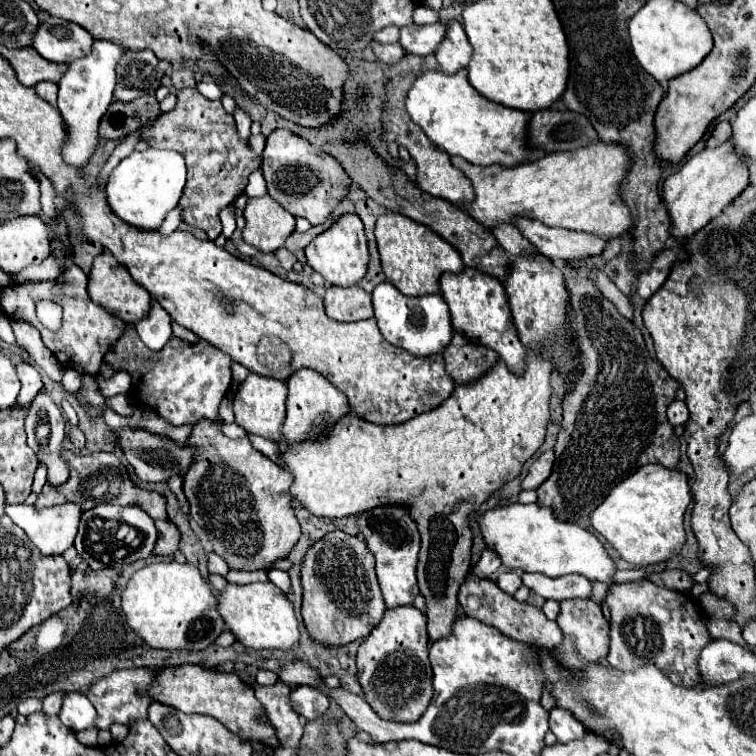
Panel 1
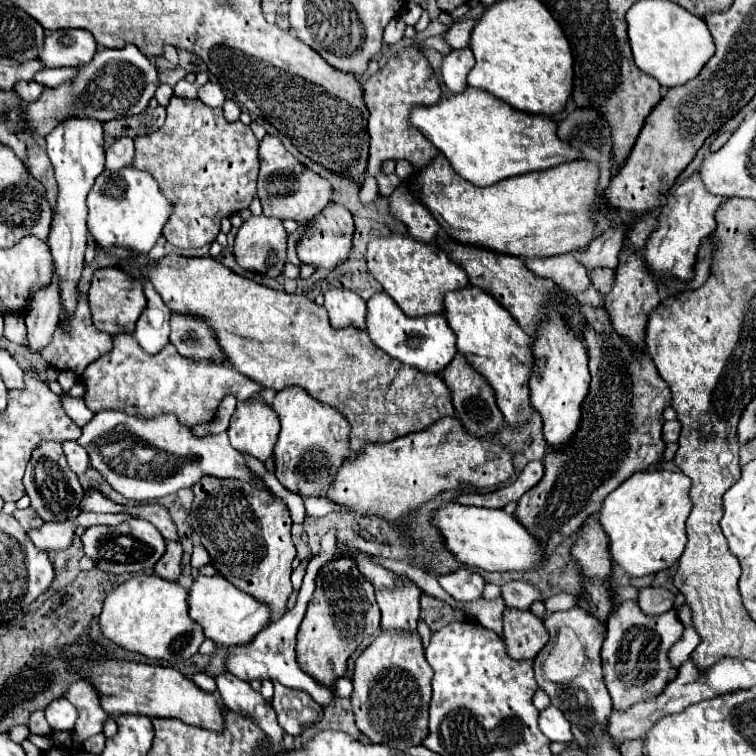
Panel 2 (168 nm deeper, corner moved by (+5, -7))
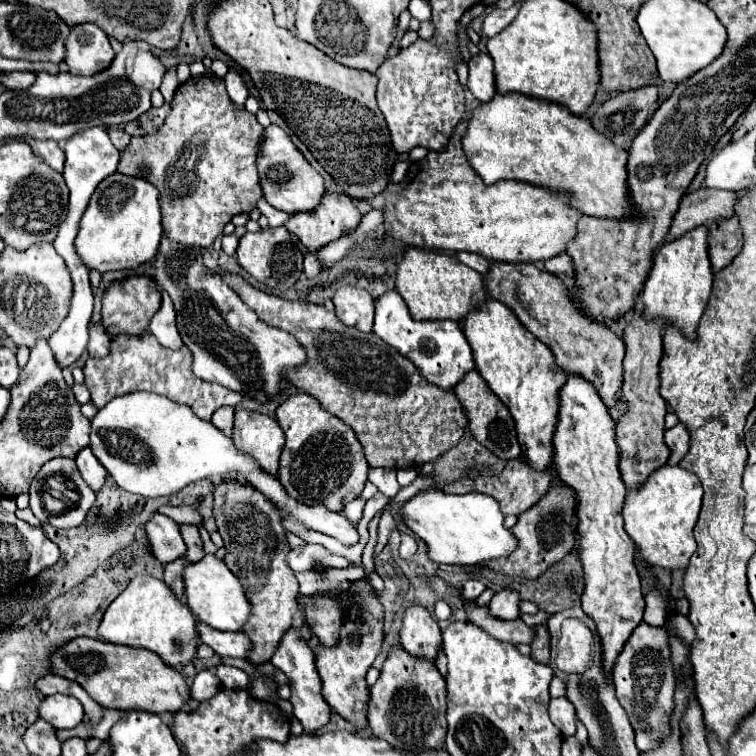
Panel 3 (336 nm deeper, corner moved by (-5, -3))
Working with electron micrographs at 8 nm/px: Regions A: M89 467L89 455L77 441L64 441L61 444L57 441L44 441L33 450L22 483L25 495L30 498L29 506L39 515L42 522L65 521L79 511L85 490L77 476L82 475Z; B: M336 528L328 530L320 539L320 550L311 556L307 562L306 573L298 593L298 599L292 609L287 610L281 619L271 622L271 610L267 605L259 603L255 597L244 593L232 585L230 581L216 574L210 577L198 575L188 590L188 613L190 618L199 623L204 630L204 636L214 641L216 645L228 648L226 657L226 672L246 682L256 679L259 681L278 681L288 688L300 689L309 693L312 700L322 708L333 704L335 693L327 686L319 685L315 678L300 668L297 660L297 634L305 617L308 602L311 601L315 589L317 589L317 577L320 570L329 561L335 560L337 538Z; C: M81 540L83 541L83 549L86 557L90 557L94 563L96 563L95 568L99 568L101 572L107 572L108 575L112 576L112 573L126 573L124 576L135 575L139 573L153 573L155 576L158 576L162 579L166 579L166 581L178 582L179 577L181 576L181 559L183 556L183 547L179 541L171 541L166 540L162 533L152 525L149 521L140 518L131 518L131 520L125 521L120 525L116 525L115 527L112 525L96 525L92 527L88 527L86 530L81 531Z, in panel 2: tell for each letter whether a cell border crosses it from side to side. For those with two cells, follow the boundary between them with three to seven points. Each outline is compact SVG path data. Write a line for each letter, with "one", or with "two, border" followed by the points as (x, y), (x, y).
A: two, border (61, 443), (66, 464), (77, 475)
B: two, border (270, 621), (248, 643), (233, 645), (228, 648)
C: two, border (167, 540), (165, 550), (153, 566), (152, 572)

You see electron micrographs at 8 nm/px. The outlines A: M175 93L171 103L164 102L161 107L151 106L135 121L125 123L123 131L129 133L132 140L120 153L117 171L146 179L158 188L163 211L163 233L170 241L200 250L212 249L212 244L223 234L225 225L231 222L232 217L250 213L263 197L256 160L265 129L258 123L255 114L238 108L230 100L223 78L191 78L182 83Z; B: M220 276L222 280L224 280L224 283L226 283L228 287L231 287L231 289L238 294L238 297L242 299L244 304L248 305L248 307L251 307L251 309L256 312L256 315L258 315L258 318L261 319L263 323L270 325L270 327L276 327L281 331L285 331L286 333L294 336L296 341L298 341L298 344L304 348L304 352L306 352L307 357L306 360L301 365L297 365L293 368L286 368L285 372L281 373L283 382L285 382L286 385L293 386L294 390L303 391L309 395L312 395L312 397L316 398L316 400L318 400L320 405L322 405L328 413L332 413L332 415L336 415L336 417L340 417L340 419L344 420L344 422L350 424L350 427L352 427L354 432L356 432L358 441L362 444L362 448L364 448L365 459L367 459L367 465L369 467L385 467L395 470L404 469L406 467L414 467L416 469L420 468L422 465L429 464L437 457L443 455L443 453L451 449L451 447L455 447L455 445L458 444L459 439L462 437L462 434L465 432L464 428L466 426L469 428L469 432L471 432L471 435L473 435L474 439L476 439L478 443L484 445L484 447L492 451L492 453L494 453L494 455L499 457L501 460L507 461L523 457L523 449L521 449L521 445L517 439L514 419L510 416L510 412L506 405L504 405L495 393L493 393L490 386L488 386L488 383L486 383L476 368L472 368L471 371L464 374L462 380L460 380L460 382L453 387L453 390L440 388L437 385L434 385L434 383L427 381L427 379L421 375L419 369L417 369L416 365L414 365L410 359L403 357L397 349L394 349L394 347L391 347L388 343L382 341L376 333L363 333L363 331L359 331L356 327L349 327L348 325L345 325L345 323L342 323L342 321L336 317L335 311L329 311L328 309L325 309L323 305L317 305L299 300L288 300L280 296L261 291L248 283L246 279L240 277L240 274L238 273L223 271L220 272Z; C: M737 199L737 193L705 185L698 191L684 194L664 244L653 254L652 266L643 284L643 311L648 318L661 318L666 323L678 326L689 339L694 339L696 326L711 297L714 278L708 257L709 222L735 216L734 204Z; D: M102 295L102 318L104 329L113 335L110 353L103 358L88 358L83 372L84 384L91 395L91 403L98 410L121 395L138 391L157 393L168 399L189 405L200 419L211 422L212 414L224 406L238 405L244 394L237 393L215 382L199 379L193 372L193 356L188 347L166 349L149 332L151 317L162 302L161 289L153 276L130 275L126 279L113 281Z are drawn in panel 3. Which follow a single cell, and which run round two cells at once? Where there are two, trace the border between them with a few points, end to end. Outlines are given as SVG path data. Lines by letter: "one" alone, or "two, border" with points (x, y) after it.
A: two, border (171, 103), (169, 113), (163, 125), (156, 132), (132, 136)
B: two, border (453, 390), (463, 409), (467, 425)
C: two, border (708, 222), (703, 222), (683, 232), (673, 241), (665, 242)
D: two, border (148, 330), (146, 329), (138, 334), (123, 333), (114, 336)

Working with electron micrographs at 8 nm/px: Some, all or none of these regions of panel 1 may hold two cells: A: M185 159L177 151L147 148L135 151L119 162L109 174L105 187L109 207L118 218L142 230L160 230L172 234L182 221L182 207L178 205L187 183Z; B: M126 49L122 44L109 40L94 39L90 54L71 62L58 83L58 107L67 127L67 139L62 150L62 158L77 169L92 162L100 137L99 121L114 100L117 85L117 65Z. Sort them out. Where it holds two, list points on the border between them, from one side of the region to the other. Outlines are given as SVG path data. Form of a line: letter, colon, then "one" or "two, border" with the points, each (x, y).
A: two, border (178, 205), (163, 218), (158, 229)
B: one

